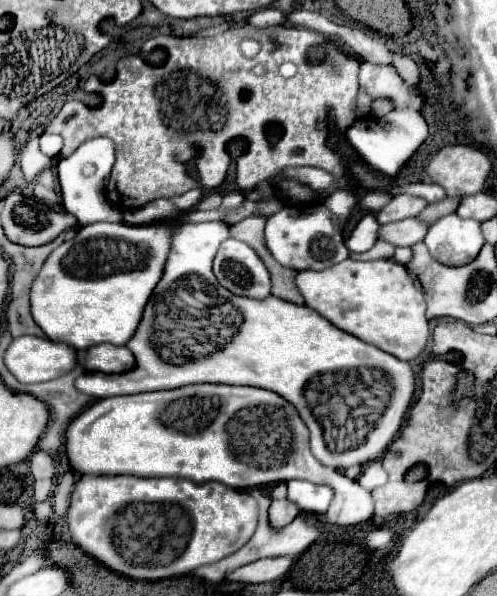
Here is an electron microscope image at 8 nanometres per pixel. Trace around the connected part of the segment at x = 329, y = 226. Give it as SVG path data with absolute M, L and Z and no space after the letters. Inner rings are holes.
M323 204L313 206L313 214L295 208L283 208L277 214L269 216L265 226L265 240L273 258L281 266L293 270L325 270L349 256L349 250L343 244L339 218ZM311 242L313 242L313 252L311 252Z

